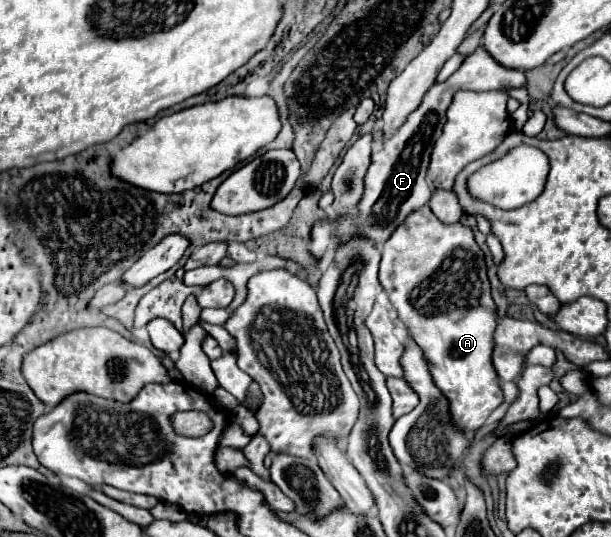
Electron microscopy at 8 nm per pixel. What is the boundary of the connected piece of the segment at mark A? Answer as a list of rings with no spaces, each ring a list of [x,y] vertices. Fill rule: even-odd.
[[[429,206],[415,210],[403,226],[399,226],[393,236],[383,244],[383,258],[379,268],[379,282],[389,294],[391,304],[397,308],[401,322],[409,328],[415,342],[423,348],[437,388],[447,396],[451,404],[451,416],[455,426],[461,430],[479,430],[489,414],[503,402],[503,392],[499,388],[497,372],[491,362],[493,354],[493,332],[497,326],[497,306],[491,298],[491,288],[485,270],[485,258],[475,244],[473,230],[457,224],[443,224]]]

